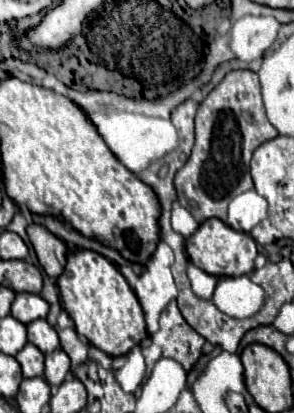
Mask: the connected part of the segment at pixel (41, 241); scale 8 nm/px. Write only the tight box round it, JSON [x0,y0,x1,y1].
[27,224,67,280]

